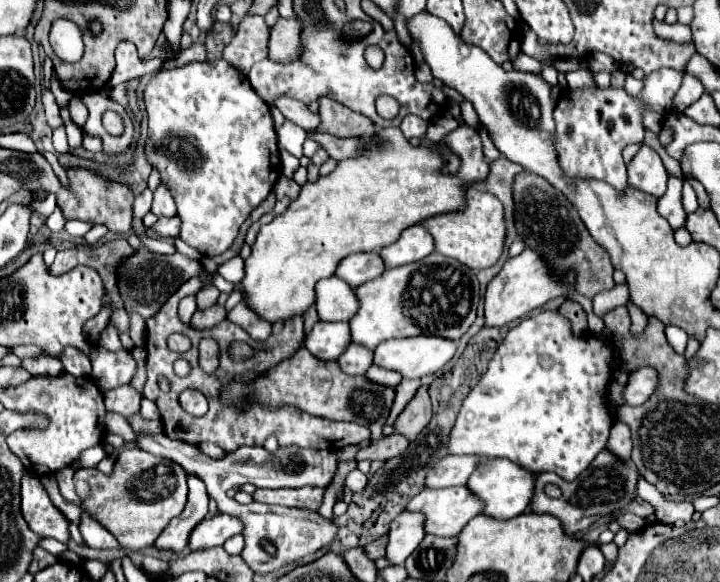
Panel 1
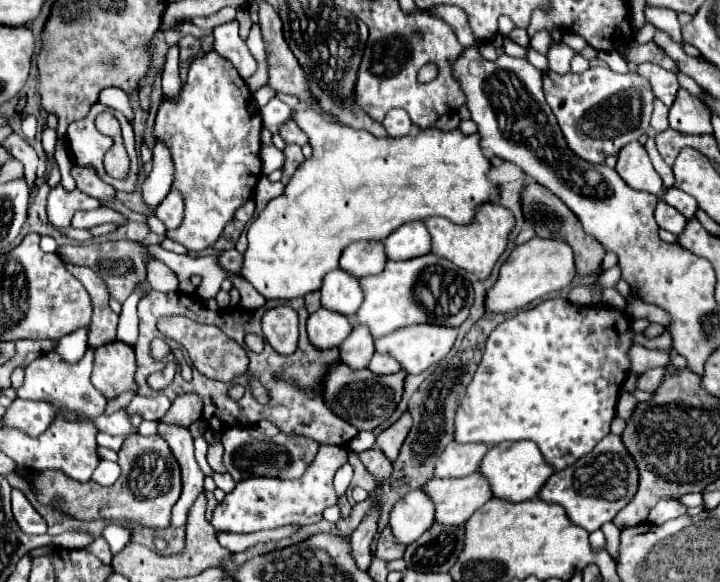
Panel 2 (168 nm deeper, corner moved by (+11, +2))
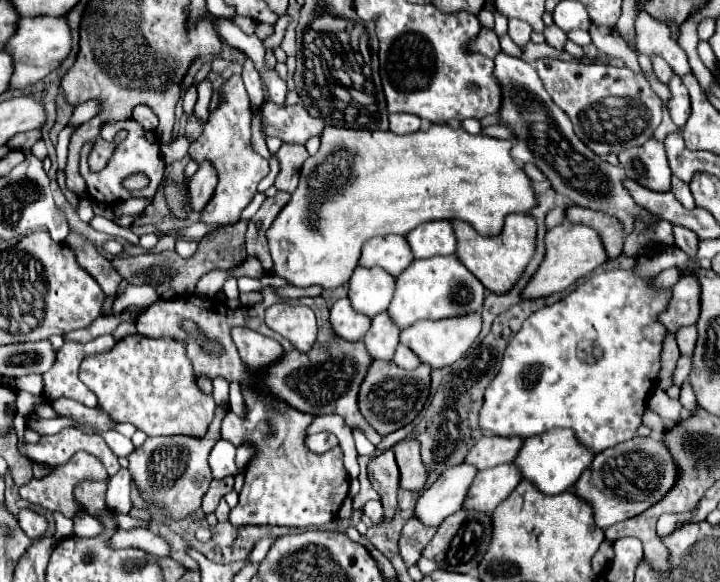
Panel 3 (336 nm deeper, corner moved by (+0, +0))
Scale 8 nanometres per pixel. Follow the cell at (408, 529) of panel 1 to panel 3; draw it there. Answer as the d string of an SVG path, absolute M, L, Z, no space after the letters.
M455 465L441 473L441 477L425 491L421 491L413 517L425 527L439 527L445 517L461 509L463 497L475 477L473 465Z

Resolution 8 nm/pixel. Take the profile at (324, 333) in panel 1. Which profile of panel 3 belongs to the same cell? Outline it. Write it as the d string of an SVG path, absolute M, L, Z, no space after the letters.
M339 299L333 307L331 307L331 327L335 329L335 335L345 339L345 341L359 341L363 339L363 333L367 333L371 319L363 317L361 313L355 313L355 309L351 309L351 303L345 299Z

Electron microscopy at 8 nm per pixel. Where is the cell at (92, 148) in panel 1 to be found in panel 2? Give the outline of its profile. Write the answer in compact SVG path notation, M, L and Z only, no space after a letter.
M72 167L72 177L74 177L74 181L76 181L76 187L80 189L80 191L84 191L84 193L88 193L90 197L96 197L98 201L102 201L102 203L106 203L106 201L112 201L114 197L116 197L116 191L110 187L110 185L106 185L104 181L100 181L98 179L98 175L94 173L94 169L90 169L90 167Z

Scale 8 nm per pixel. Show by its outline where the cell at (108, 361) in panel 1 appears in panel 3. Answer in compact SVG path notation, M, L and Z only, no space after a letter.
M125 337L109 353L85 357L79 377L97 395L99 407L117 423L133 423L151 437L187 435L201 439L217 409L213 395L203 395L197 389L183 341L171 341L167 337Z

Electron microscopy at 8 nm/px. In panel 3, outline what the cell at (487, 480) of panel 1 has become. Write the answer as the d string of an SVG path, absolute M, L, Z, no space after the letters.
M553 429L551 433L535 435L523 439L523 445L513 459L513 465L519 469L521 479L527 479L545 495L557 495L573 487L579 479L581 471L593 461L595 453L587 453L583 445L575 445L575 437L571 437L571 429Z

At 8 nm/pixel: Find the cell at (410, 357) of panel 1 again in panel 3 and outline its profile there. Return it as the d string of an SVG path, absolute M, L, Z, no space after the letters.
M475 313L471 317L455 317L455 319L451 317L447 321L419 321L401 331L399 341L405 347L409 347L421 359L421 363L427 363L429 367L447 367L465 355L465 351L471 347L479 331L481 331L481 315Z

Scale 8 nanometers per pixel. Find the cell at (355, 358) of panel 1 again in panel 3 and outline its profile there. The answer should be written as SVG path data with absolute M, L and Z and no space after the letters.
M379 313L371 319L371 329L365 333L363 343L367 347L367 353L373 359L391 361L397 345L399 345L399 329L391 325L387 313Z

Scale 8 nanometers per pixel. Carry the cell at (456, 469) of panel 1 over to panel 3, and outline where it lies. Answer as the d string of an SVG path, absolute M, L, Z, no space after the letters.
M481 437L465 455L465 463L475 465L479 471L489 469L501 463L511 463L515 453L519 451L521 439L511 437L511 441L503 441L501 437Z

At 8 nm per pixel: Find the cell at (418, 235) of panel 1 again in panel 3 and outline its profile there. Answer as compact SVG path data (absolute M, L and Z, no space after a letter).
M449 221L423 223L407 235L407 241L415 259L451 255L455 251L455 235Z

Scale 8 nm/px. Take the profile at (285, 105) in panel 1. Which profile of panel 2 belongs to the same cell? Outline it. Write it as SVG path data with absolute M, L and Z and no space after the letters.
M310 107L294 111L292 119L308 135L312 155L296 169L284 193L272 199L250 225L248 251L242 265L242 277L266 299L294 299L318 291L324 275L338 267L342 251L354 241L382 241L400 225L434 215L468 225L476 215L476 207L496 199L500 193L498 185L488 179L492 165L482 155L478 133L464 135L460 129L440 131L428 127L406 137L372 137L368 131L334 123Z

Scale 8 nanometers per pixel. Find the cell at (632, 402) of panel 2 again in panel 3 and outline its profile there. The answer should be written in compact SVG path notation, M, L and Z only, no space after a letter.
M646 407L643 414L643 425L651 429L649 436L653 439L659 439L668 429L661 418L648 407Z

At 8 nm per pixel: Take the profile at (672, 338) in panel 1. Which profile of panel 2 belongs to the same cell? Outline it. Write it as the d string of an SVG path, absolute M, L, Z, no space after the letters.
M558 297L520 311L498 325L488 337L482 363L456 411L456 441L498 445L502 441L530 439L540 447L544 459L556 471L570 467L610 433L620 385L630 371L628 351L634 343L644 345L646 349L668 349L672 345L668 333L656 339L648 339L644 333L634 333L630 315L612 307L578 305Z

